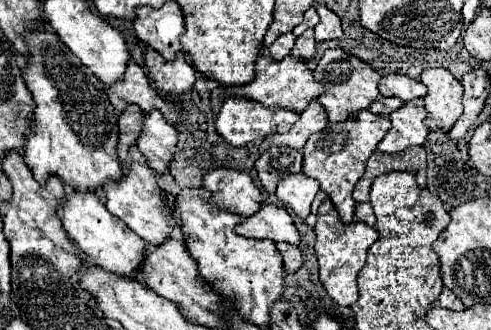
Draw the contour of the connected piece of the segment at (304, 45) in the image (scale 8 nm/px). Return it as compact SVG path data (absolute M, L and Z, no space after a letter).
M307 30L303 36L297 38L293 50L291 50L291 56L295 58L301 58L301 60L311 60L315 56L315 38L313 38L313 30Z

